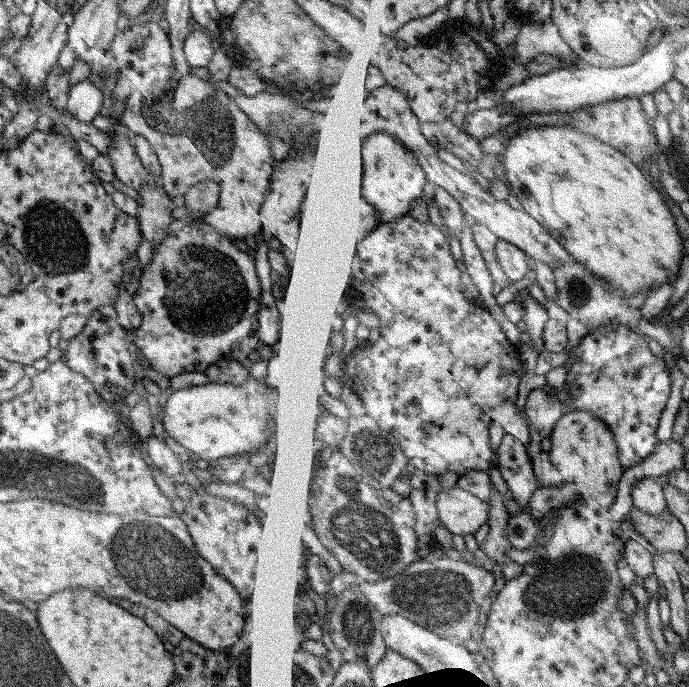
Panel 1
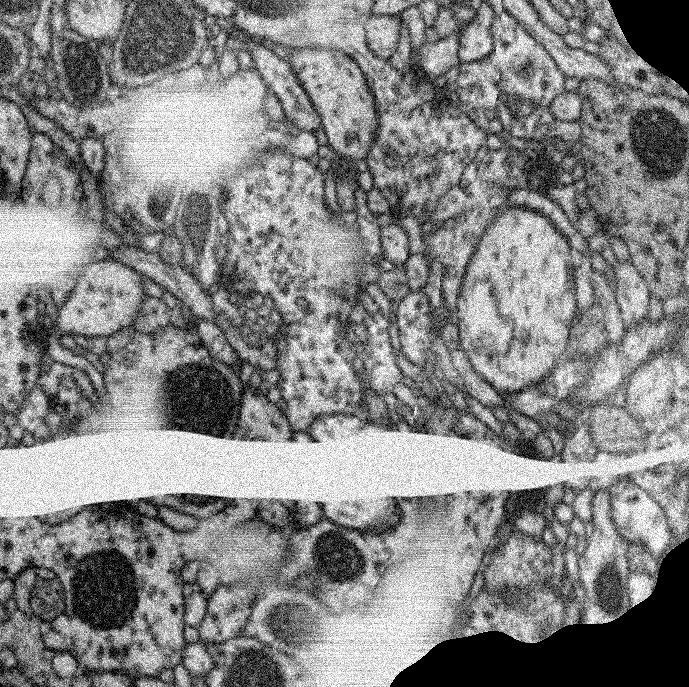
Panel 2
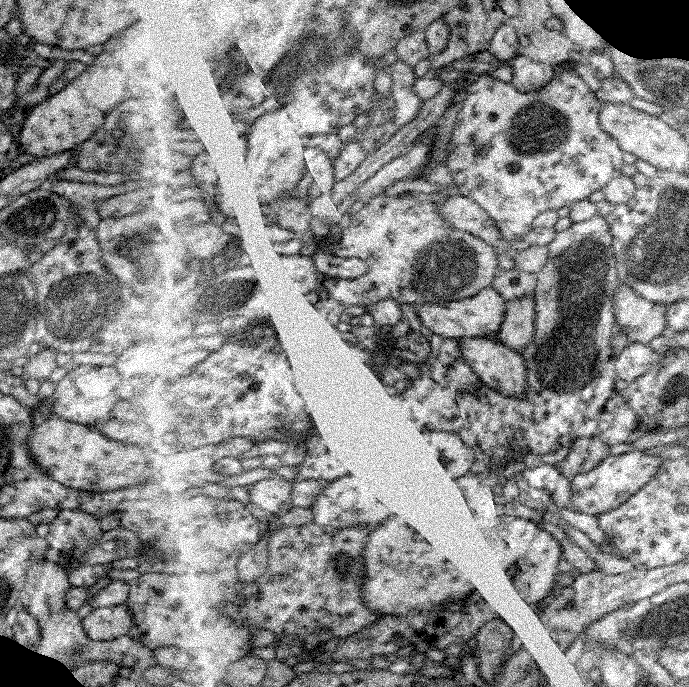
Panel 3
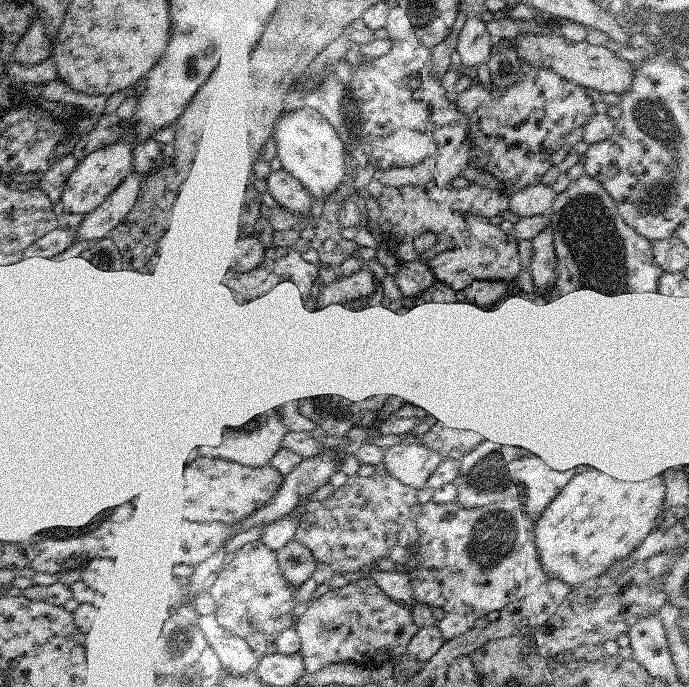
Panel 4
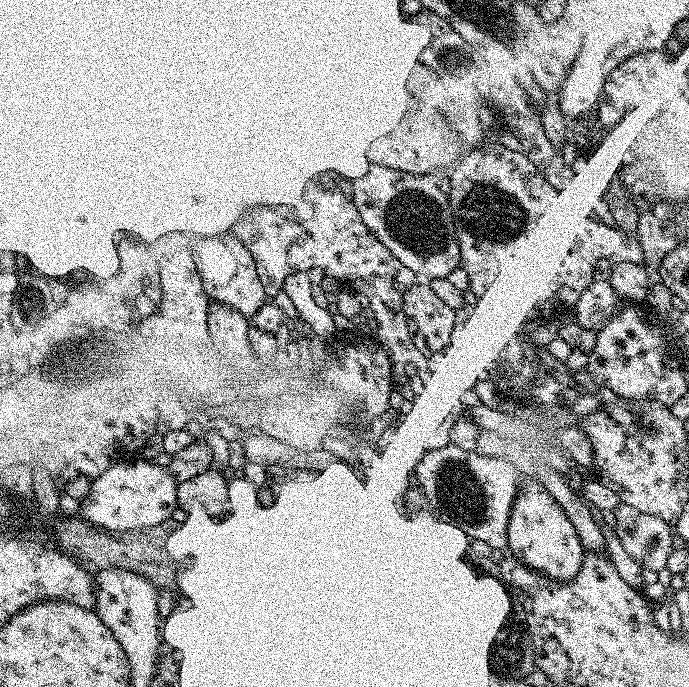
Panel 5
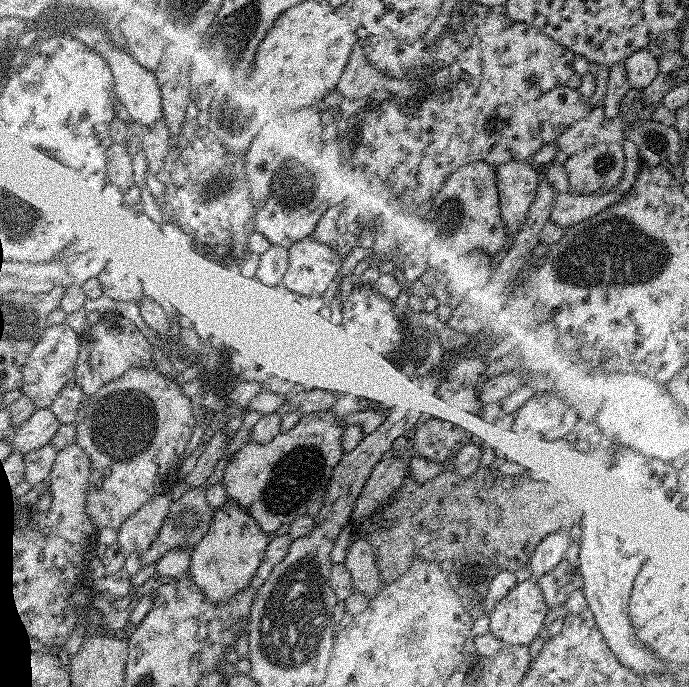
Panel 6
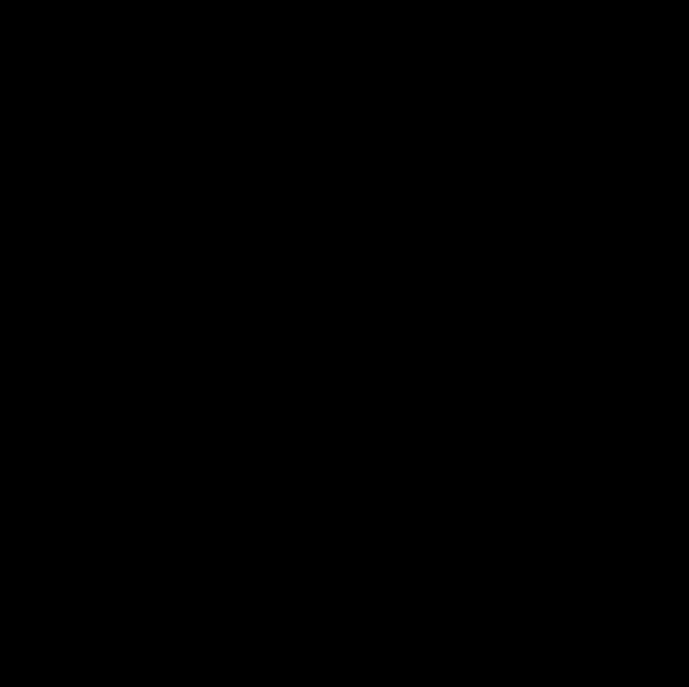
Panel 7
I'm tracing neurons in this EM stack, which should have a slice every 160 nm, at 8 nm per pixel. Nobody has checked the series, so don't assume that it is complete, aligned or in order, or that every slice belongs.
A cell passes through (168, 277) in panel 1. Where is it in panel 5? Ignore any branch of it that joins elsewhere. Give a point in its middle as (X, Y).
(178, 331)

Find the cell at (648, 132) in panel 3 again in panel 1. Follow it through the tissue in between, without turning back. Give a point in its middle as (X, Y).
(95, 26)

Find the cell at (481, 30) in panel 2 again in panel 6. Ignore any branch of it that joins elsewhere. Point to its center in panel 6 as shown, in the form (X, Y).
(38, 431)

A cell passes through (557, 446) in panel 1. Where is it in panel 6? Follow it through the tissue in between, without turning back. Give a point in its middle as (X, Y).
(220, 565)

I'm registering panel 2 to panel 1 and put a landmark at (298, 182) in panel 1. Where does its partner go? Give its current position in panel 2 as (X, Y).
(328, 529)

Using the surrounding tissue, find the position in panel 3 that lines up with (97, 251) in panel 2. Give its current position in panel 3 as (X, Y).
(194, 201)

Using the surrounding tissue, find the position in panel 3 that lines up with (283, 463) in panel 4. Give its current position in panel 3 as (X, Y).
(133, 440)

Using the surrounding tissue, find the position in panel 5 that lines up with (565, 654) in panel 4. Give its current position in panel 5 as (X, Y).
(557, 132)

